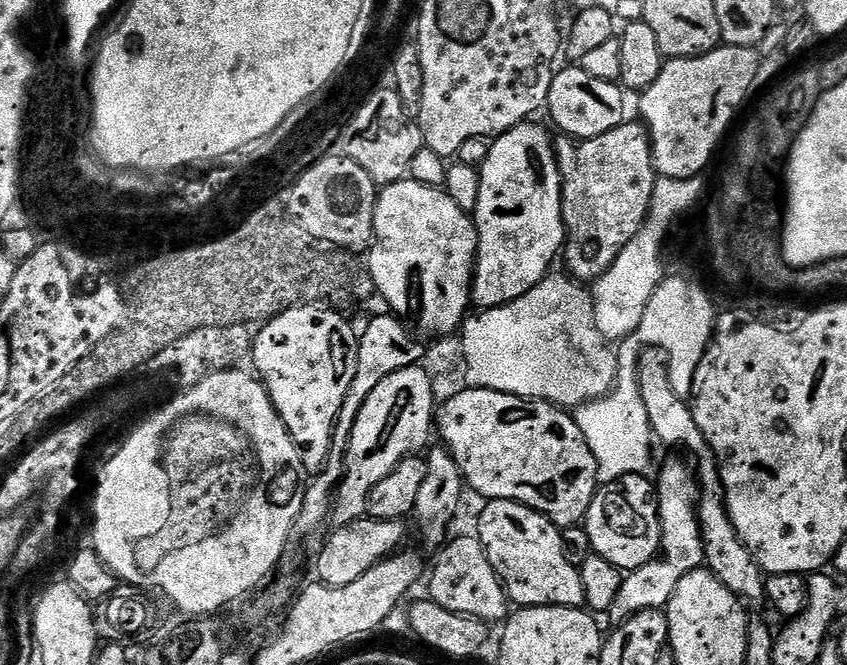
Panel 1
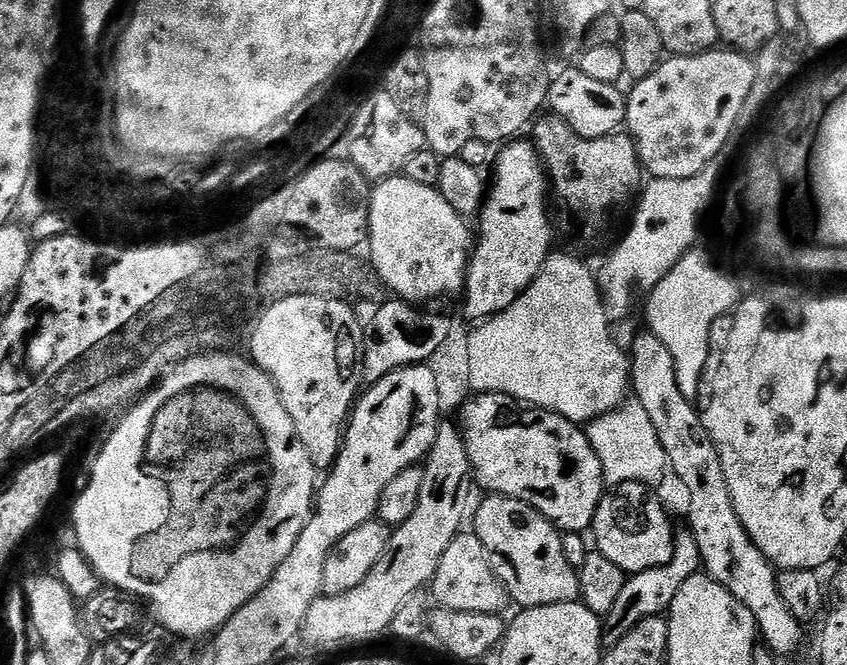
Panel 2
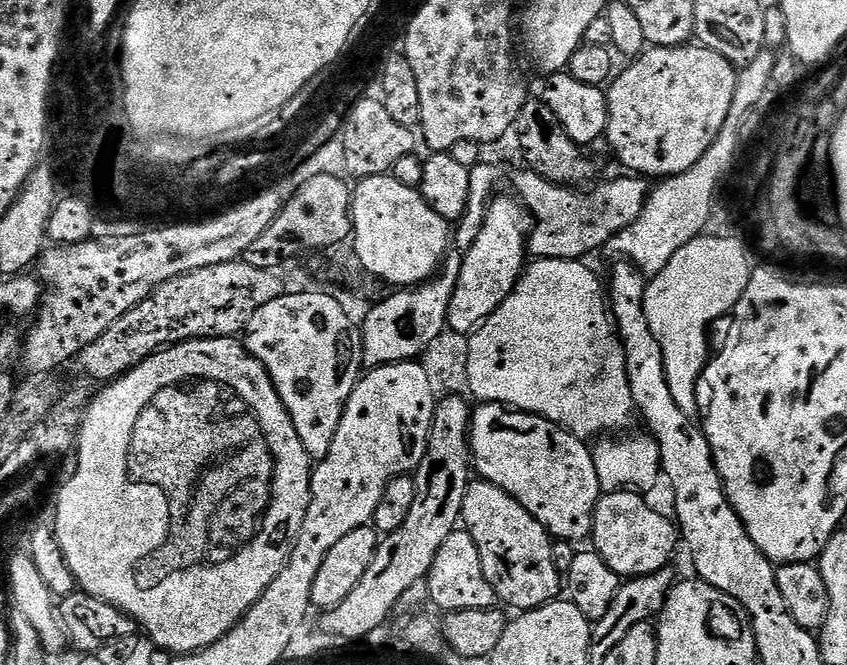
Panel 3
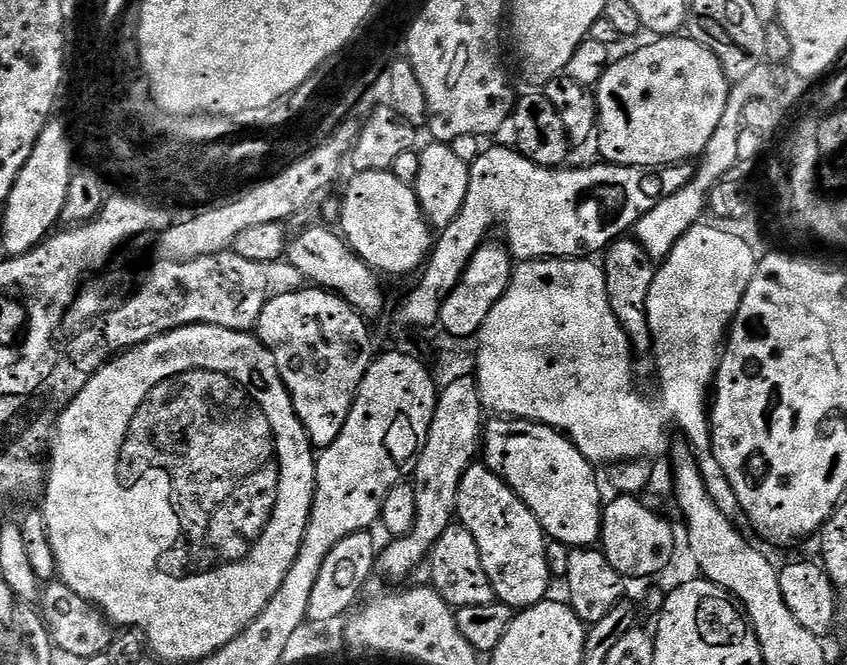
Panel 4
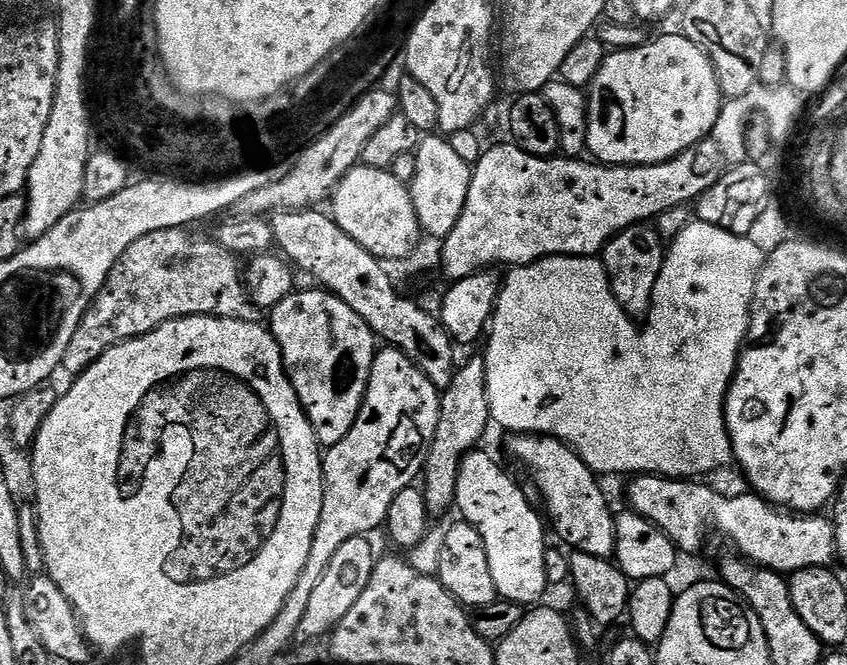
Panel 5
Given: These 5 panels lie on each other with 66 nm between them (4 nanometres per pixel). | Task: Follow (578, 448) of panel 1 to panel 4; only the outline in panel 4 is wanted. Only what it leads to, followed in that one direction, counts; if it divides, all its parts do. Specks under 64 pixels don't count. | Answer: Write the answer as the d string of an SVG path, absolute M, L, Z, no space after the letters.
M489 419L482 429L482 460L491 472L507 482L514 494L518 494L518 498L522 498L527 508L539 518L548 540L562 542L570 550L600 544L604 504L600 500L600 484L596 481L597 469L563 432L545 424L535 424L532 420Z

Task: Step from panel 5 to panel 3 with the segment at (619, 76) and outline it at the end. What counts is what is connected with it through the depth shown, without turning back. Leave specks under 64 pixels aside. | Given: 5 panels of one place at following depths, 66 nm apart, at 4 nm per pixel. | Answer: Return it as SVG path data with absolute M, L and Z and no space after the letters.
M652 46L635 57L632 64L623 69L611 81L608 94L608 130L606 140L612 143L616 156L625 164L627 171L641 177L665 178L682 174L694 167L712 143L718 138L723 123L734 102L738 81L737 65L722 54L703 46L662 48Z

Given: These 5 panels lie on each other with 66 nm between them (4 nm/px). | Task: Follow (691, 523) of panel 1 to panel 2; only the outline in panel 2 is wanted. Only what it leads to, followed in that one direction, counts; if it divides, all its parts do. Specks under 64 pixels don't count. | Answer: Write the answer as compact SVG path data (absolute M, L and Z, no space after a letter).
M687 530L677 531L674 554L670 558L670 562L666 562L666 566L658 566L654 570L637 572L628 576L626 586L622 586L622 595L614 602L614 610L610 610L610 614L603 617L603 647L605 649L614 647L618 641L626 638L626 634L630 634L630 630L634 630L634 626L638 626L638 622L642 622L646 618L664 616L671 608L678 590L682 590L685 582L691 576L697 575L701 568L698 542L694 542L691 532Z

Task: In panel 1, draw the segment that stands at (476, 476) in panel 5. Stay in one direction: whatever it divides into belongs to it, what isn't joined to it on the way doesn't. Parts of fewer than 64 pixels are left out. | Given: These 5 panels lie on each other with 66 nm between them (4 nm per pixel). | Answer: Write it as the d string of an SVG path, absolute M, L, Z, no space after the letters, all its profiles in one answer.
M490 500L483 506L485 508L480 512L478 535L490 558L490 566L494 566L498 578L504 584L504 589L508 591L509 601L513 605L525 608L541 608L542 606L584 608L586 603L580 570L570 562L566 562L563 531L552 521L547 520L542 513L513 500Z

